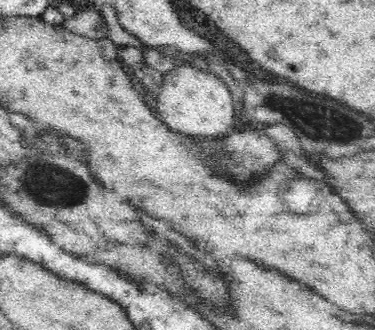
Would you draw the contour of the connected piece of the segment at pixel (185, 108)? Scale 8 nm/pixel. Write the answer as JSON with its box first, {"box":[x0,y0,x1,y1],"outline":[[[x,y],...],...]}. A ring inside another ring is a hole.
{"box":[157,63,240,139],"outline":[[[178,63],[173,71],[164,75],[162,88],[157,93],[157,113],[168,128],[181,135],[196,139],[214,139],[226,136],[233,128],[235,115],[240,111],[225,81],[193,66],[193,63]]]}

